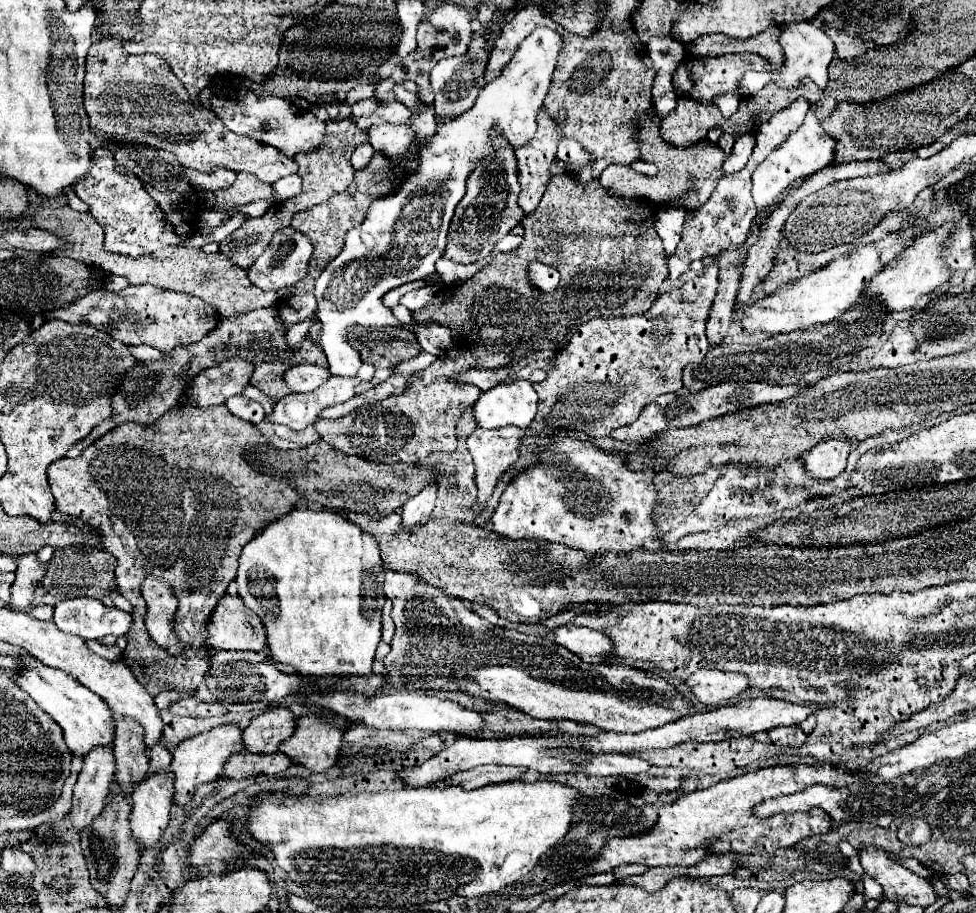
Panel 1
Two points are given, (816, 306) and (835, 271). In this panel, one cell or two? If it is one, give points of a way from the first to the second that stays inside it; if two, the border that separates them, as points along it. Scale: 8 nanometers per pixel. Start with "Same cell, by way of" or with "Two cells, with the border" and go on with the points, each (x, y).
Same cell, by way of (828, 288)

